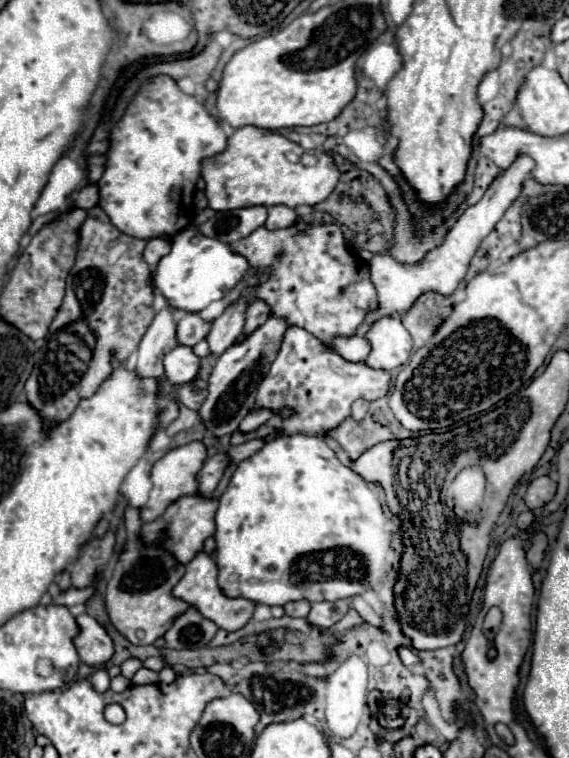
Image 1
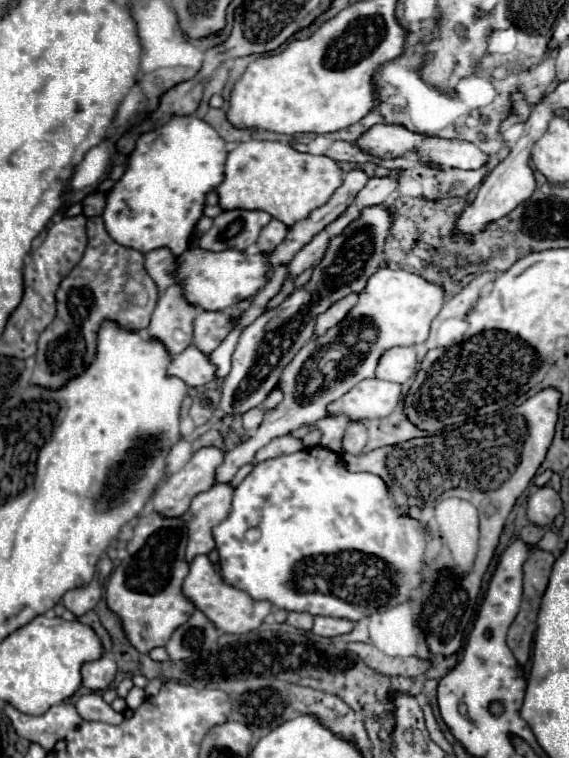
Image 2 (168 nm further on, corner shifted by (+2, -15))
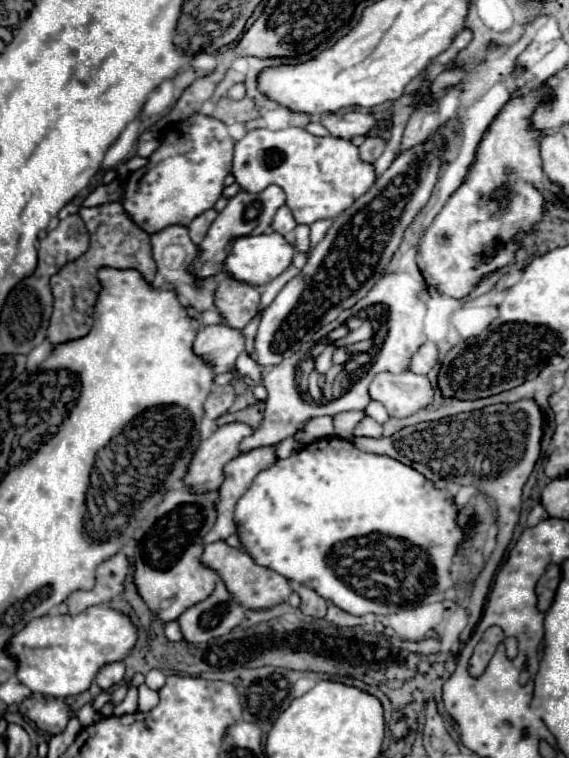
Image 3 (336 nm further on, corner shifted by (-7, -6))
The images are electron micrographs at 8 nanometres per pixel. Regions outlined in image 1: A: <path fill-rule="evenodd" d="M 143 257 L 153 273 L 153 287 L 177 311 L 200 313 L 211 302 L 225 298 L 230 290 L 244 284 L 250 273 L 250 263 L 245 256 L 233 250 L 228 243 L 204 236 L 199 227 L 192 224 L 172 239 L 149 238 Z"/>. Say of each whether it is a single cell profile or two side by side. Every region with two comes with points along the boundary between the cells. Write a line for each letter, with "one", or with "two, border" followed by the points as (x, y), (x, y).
A: two, border (170, 239), (169, 250), (159, 260), (155, 270), (152, 272)

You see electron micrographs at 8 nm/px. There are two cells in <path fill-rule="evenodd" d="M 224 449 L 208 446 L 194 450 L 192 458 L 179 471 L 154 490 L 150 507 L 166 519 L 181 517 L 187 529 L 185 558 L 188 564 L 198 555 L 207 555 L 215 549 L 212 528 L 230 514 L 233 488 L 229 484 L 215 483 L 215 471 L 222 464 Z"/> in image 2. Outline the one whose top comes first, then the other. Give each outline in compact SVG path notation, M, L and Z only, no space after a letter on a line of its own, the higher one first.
M208 446L194 450L192 458L179 471L175 471L167 480L154 490L151 496L150 507L166 519L181 517L190 508L192 499L198 493L209 491L215 484L215 471L222 464L224 449Z
M215 483L209 491L198 493L190 508L181 516L187 529L185 558L188 564L198 555L207 555L215 549L212 528L230 514L233 488Z

